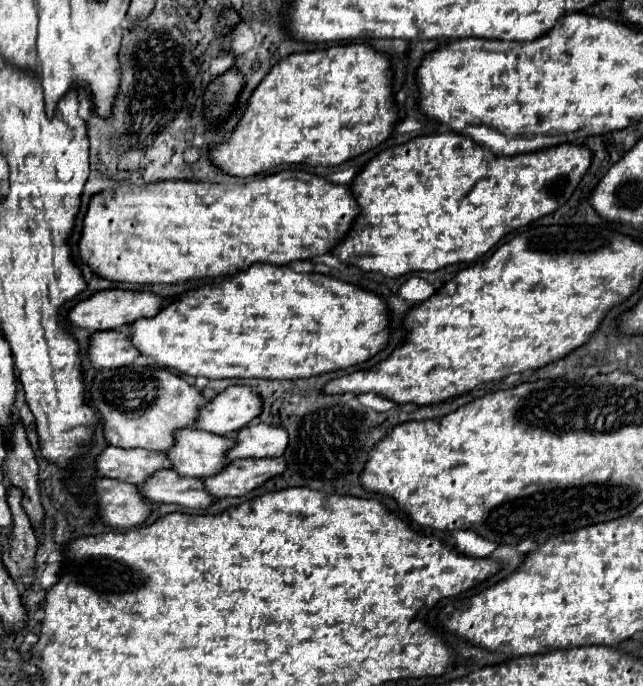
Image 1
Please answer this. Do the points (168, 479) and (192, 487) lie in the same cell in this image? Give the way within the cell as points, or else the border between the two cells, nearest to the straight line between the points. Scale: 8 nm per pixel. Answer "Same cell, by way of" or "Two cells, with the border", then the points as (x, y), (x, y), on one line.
Same cell, by way of (193, 485)

